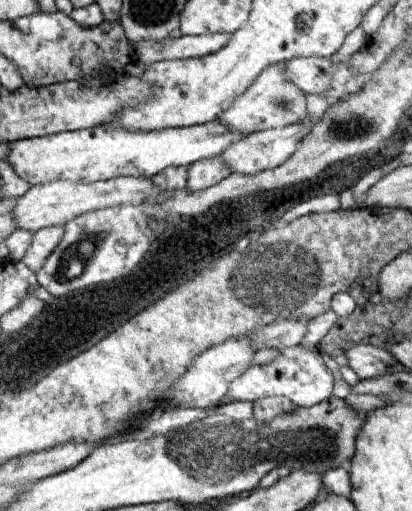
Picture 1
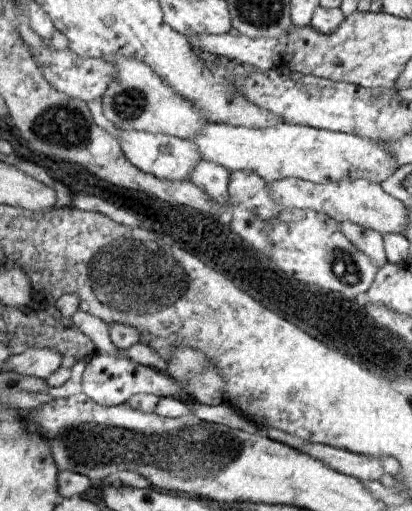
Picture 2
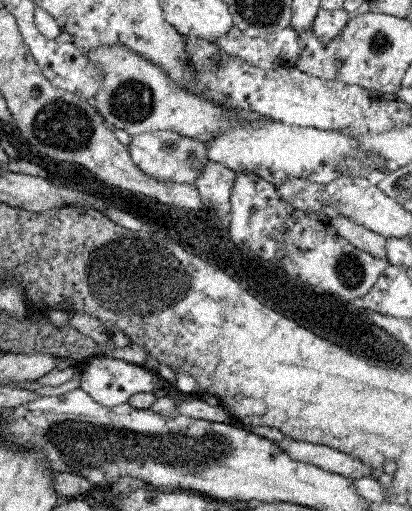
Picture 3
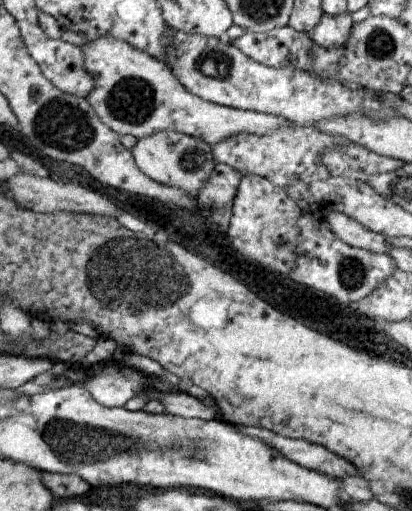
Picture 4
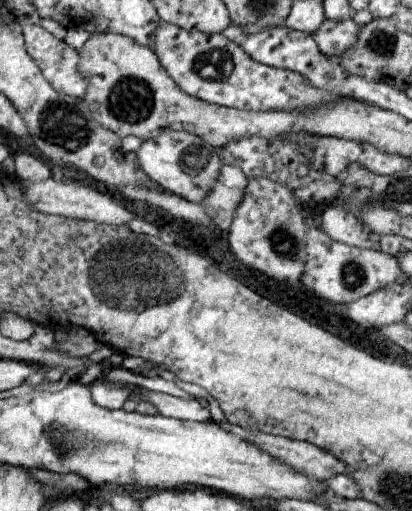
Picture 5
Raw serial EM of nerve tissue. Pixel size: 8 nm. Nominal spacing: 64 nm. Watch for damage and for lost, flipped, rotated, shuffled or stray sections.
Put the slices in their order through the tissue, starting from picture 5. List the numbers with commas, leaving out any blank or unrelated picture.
5, 4, 3, 2, 1

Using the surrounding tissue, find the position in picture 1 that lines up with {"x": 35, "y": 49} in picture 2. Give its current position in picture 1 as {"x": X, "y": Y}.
{"x": 376, "y": 49}

